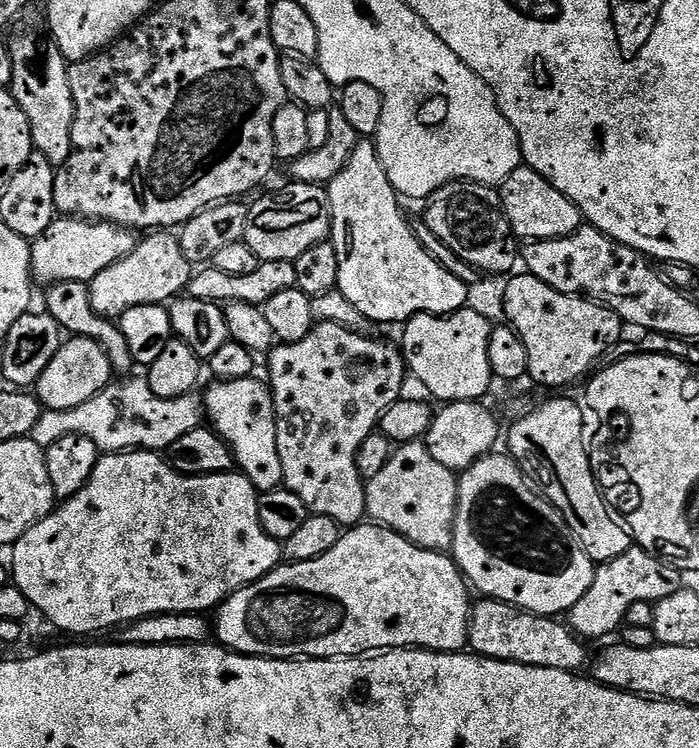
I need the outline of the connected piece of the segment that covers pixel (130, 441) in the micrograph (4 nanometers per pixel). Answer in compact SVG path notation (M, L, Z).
M132 379L109 383L108 387L94 394L94 398L82 402L82 406L74 406L70 410L41 411L38 422L34 422L30 439L45 450L54 446L58 438L81 436L90 438L104 454L129 450L163 453L178 438L201 427L206 413L199 395L158 398L158 394L150 390L147 379Z

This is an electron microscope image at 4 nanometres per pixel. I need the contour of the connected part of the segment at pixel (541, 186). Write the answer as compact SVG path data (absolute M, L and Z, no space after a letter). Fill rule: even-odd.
M518 166L506 178L506 182L499 185L500 201L504 207L506 218L510 222L512 232L524 242L534 240L553 240L563 236L573 236L582 227L582 217L578 206L562 194L562 190L554 190L542 174L533 168Z

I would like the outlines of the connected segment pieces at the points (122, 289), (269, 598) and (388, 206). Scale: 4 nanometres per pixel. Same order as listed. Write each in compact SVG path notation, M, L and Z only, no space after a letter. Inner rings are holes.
M156 230L141 239L126 258L114 262L88 284L90 306L99 314L119 318L130 306L167 305L187 289L194 265L186 262L179 239L171 231Z
M361 522L349 527L336 545L326 550L326 554L322 554L322 558L314 558L297 564L281 563L274 571L266 573L262 579L239 588L233 596L229 596L215 609L214 636L229 652L241 652L244 656L266 656L269 660L360 658L365 654L380 654L393 648L418 648L430 652L463 652L469 647L468 622L472 619L474 603L473 597L468 597L468 592L470 593L470 585L464 579L464 573L460 571L460 567L451 555L431 552L429 548L420 548L414 542L407 540L405 536L400 536L392 529L375 522Z
M371 139L356 143L346 166L326 191L332 211L330 243L338 250L336 287L373 325L400 326L423 312L448 316L469 303L469 285L443 268L413 234L410 220L400 209L401 197L386 178Z

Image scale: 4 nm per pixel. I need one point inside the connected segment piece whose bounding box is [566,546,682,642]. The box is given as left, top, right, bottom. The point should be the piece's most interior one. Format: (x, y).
(636, 576)

